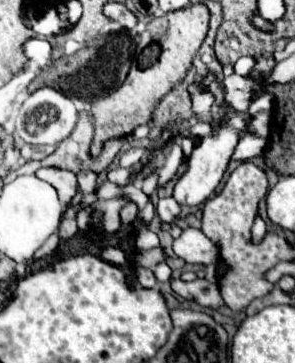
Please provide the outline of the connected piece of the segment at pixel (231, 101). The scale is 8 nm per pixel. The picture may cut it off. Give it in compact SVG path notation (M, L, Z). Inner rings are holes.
M229 75L219 81L219 89L223 91L223 105L233 111L245 111L257 87L257 81L241 75Z

